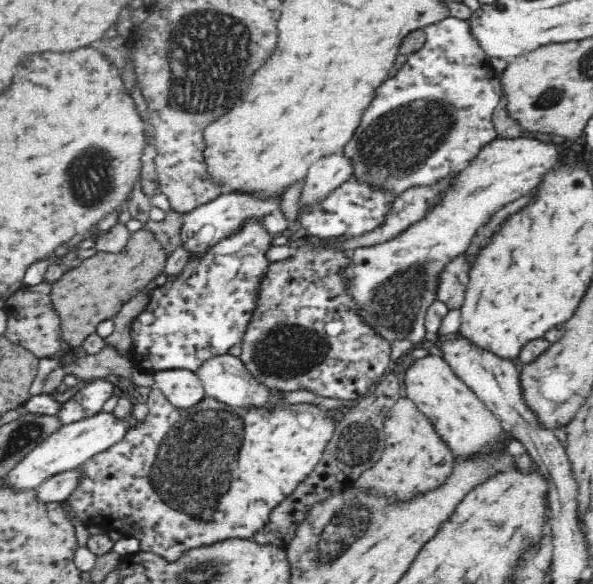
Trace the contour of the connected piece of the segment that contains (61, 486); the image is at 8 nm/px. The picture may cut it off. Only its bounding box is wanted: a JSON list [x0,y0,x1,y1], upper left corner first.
[36,469,81,503]

